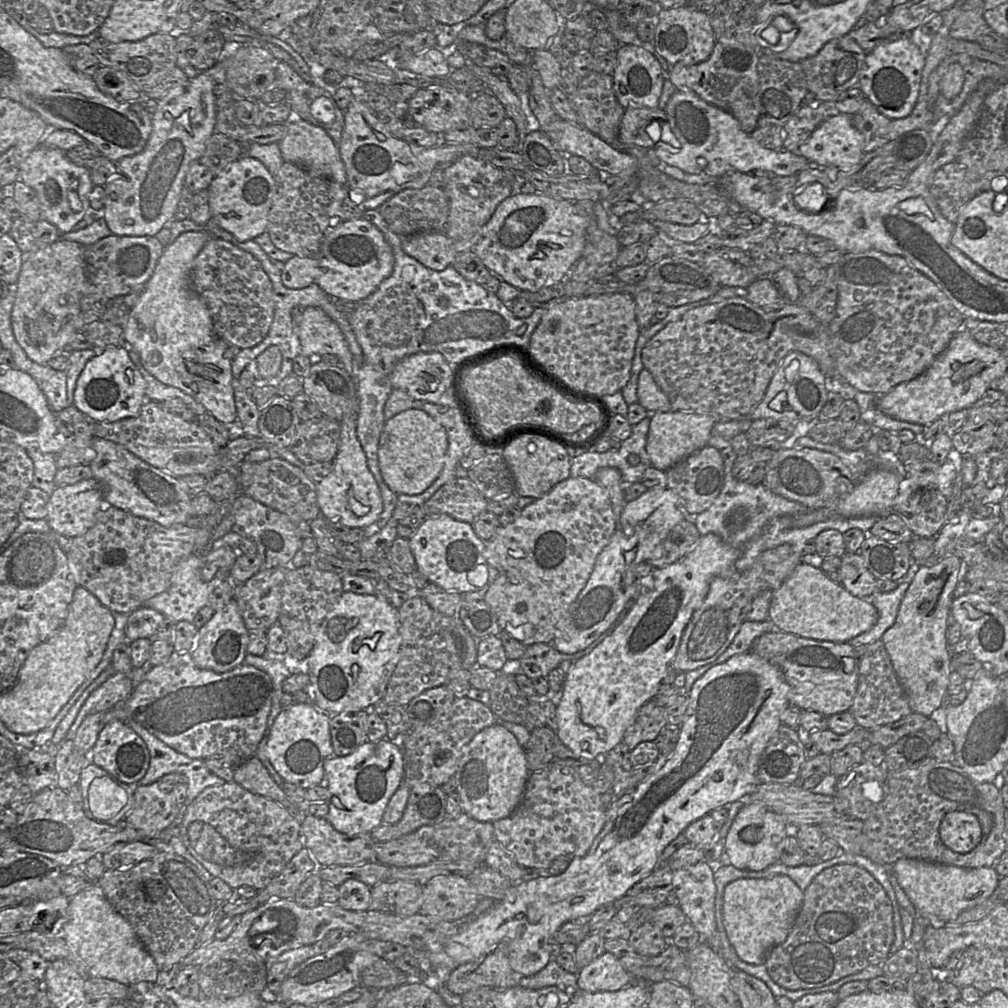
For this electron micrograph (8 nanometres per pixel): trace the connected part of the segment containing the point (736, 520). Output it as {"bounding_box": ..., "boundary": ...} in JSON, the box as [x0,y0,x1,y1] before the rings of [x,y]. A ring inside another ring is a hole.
{"bounding_box":[694,435,880,572],"boundary":[[[711,435],[707,443],[708,446],[715,447],[719,450],[724,461],[724,485],[723,488],[712,503],[712,505],[698,514],[694,519],[694,523],[700,534],[706,535],[714,533],[718,535],[725,543],[741,549],[741,556],[736,561],[735,566],[737,572],[748,570],[756,561],[759,554],[763,551],[776,547],[781,544],[790,544],[796,553],[803,556],[804,547],[808,540],[813,540],[823,530],[835,529],[841,533],[845,533],[852,528],[858,528],[868,533],[873,524],[880,517],[861,516],[861,517],[832,517],[825,521],[817,522],[813,525],[802,528],[790,528],[781,531],[777,536],[766,536],[764,534],[765,527],[771,519],[783,515],[795,515],[806,512],[809,508],[804,505],[784,498],[775,494],[768,489],[763,483],[750,484],[747,481],[740,481],[733,476],[732,469],[738,455],[734,451],[730,441],[721,436]]]}

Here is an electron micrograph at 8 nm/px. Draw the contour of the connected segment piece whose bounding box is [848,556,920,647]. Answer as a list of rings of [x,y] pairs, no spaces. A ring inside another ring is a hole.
[[[911,556],[911,565],[904,577],[897,581],[898,585],[894,590],[890,592],[875,591],[867,598],[864,598],[864,600],[877,609],[878,620],[868,631],[850,639],[848,643],[851,646],[855,647],[861,644],[869,645],[874,643],[881,639],[883,634],[895,623],[901,601],[919,567]]]

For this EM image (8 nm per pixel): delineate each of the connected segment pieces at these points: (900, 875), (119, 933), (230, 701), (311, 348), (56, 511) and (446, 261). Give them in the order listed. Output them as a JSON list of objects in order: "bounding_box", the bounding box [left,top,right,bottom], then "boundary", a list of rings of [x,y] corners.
[{"bounding_box":[891,858,1000,923],"boundary":[[[900,858],[891,872],[908,895],[917,913],[935,923],[955,922],[958,915],[984,902],[1000,880],[994,867],[963,868],[916,858]]]},{"bounding_box":[62,883,160,986],"boundary":[[[97,883],[70,898],[68,915],[62,937],[72,954],[77,954],[83,960],[91,975],[129,986],[158,981],[160,970],[154,958],[139,940],[131,924],[110,904]]]},{"bounding_box":[102,651,273,768],"boundary":[[[173,651],[165,661],[149,668],[143,680],[133,688],[130,695],[125,700],[118,702],[112,709],[102,714],[102,724],[107,724],[113,719],[118,719],[123,722],[133,721],[141,725],[151,734],[179,753],[194,759],[204,760],[207,758],[215,758],[230,765],[232,768],[235,768],[255,754],[257,746],[263,738],[267,726],[267,720],[272,706],[272,699],[273,683],[271,677],[266,672],[254,666],[243,663],[230,671],[217,673],[212,670],[198,667],[192,658],[191,652]]]},{"bounding_box":[297,307,356,385],"boundary":[[[307,307],[303,310],[297,329],[300,353],[311,359],[311,365],[315,358],[334,354],[342,360],[344,370],[356,385],[356,362],[336,322],[322,309]]]},{"bounding_box":[45,479,104,538],"boundary":[[[95,479],[56,487],[49,496],[45,518],[50,528],[65,537],[74,538],[87,532],[104,507],[103,491]]]},{"bounding_box":[401,232,458,271],"boundary":[[[419,232],[402,237],[401,245],[406,254],[435,271],[452,265],[458,254],[450,238],[440,232]]]}]

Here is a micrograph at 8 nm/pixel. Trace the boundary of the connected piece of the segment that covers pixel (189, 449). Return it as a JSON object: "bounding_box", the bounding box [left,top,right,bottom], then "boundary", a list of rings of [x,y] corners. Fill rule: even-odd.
{"bounding_box":[94,400,219,477],"boundary":[[[146,400],[136,417],[115,422],[94,422],[94,435],[124,446],[146,463],[173,476],[201,474],[212,477],[218,472],[219,447],[198,425],[189,423],[179,415],[167,412],[162,404]]]}

